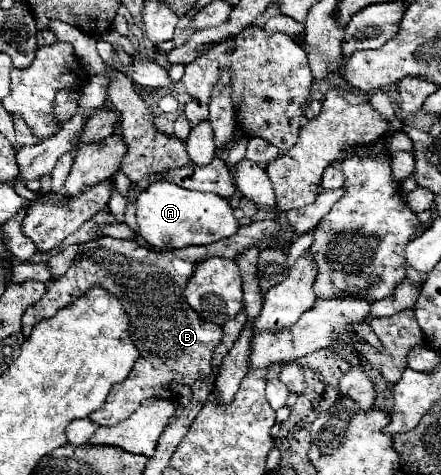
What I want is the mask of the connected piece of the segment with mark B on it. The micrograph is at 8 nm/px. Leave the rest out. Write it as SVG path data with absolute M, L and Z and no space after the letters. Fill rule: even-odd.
M262 220L252 222L248 226L242 226L234 236L214 242L210 246L190 246L180 250L152 250L142 248L134 240L116 240L110 236L100 236L94 240L88 240L80 246L80 254L76 262L70 266L62 278L56 278L50 282L46 294L26 310L24 314L24 328L22 332L28 336L38 320L54 316L60 308L68 306L72 300L84 296L92 286L102 286L110 294L120 296L124 310L130 314L130 334L136 344L136 348L142 352L142 356L136 360L132 378L122 380L116 384L104 406L90 414L90 420L94 420L100 426L114 426L122 422L122 418L128 418L144 400L148 398L170 398L176 400L176 386L182 384L194 384L200 378L206 378L210 374L210 360L214 354L214 348L222 340L222 328L212 322L204 322L186 302L184 288L188 278L192 276L196 268L196 258L206 260L210 256L222 256L234 260L250 246L266 248L266 238L278 238L278 244L290 246L296 232L294 228L284 220ZM282 228L282 238L278 238L278 230Z

